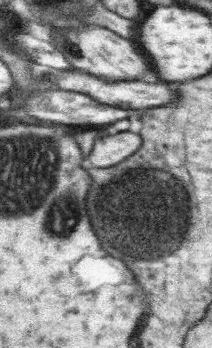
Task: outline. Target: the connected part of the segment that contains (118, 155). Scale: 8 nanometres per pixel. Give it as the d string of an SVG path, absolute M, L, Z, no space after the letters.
M129 131L114 134L113 137L96 137L94 146L87 157L95 168L108 168L114 163L125 161L143 146L140 133Z

